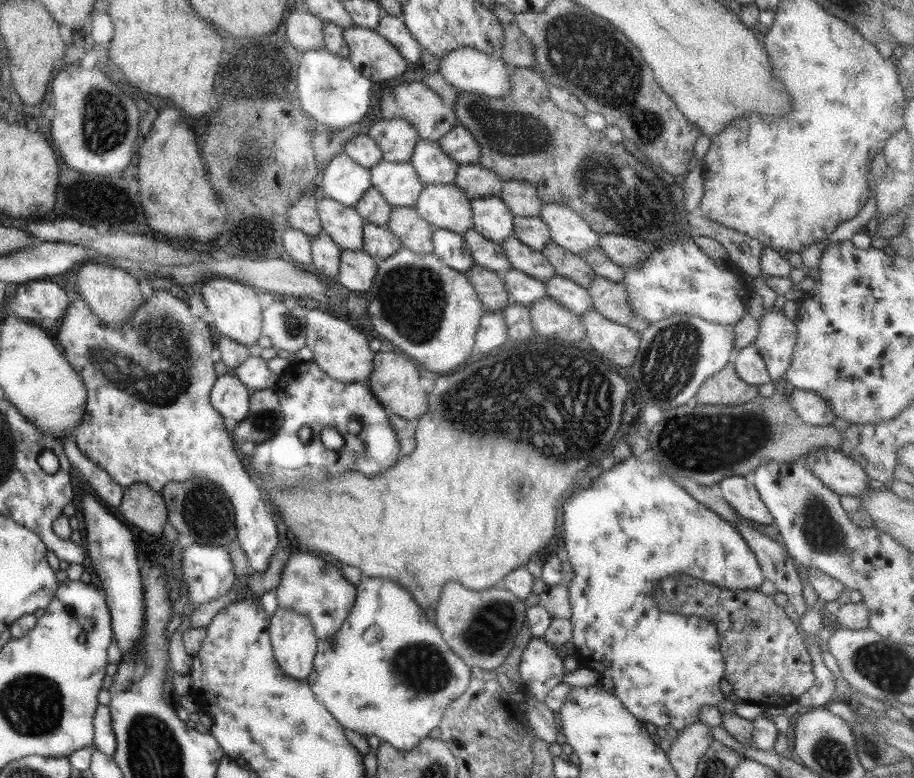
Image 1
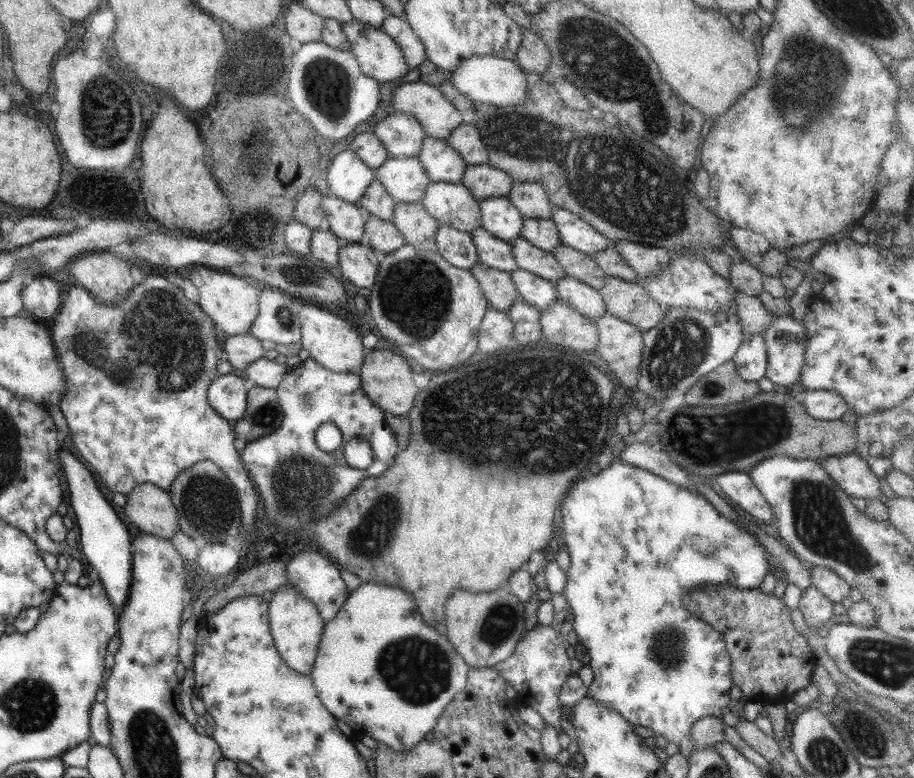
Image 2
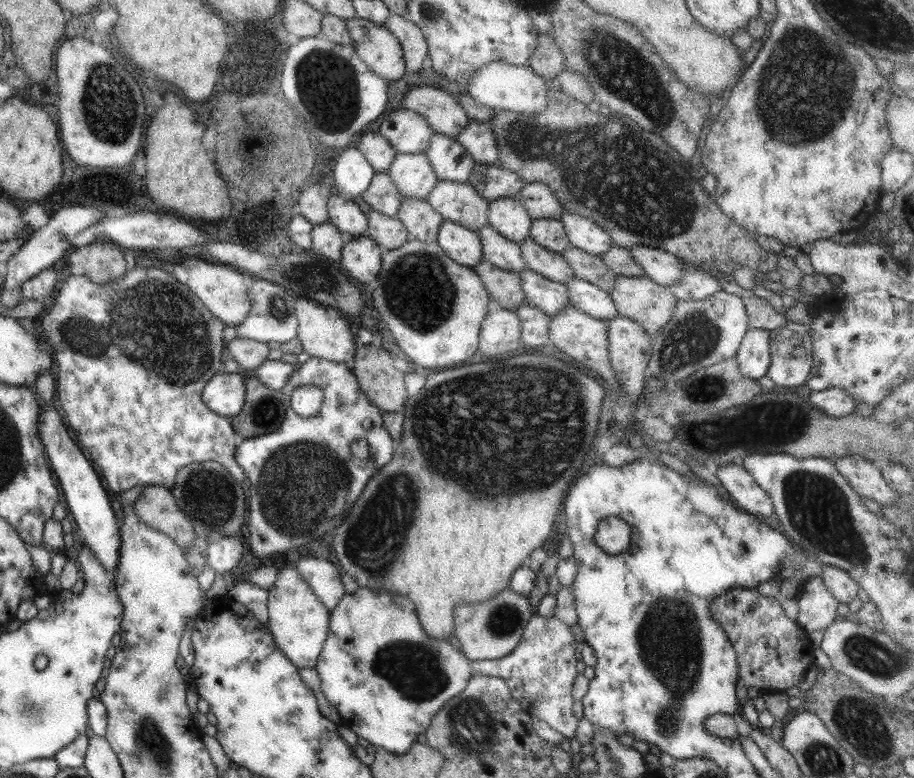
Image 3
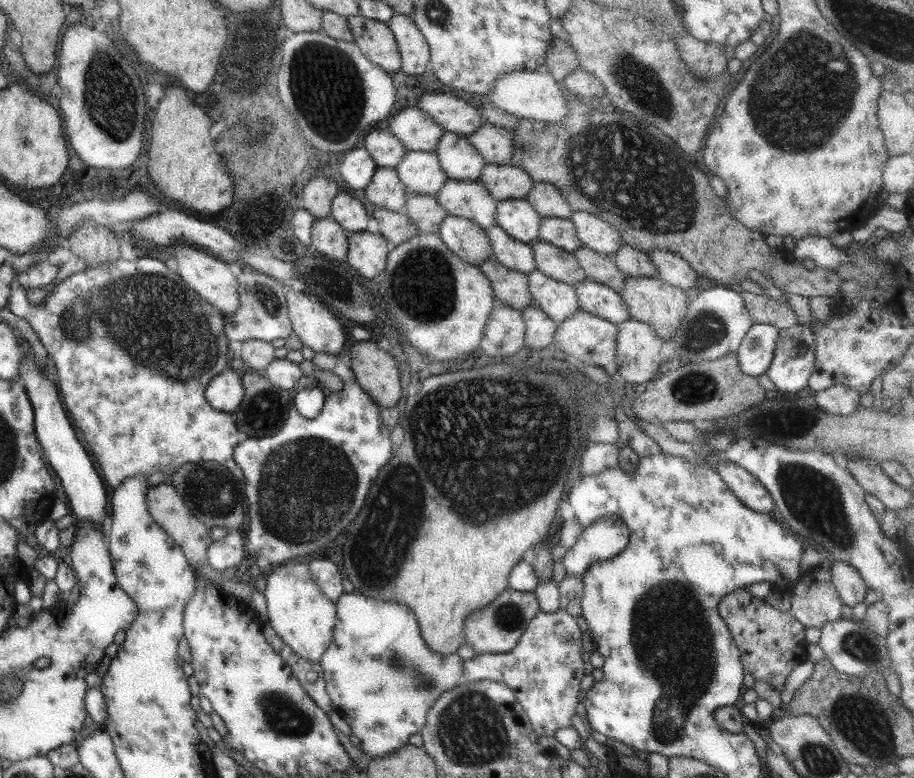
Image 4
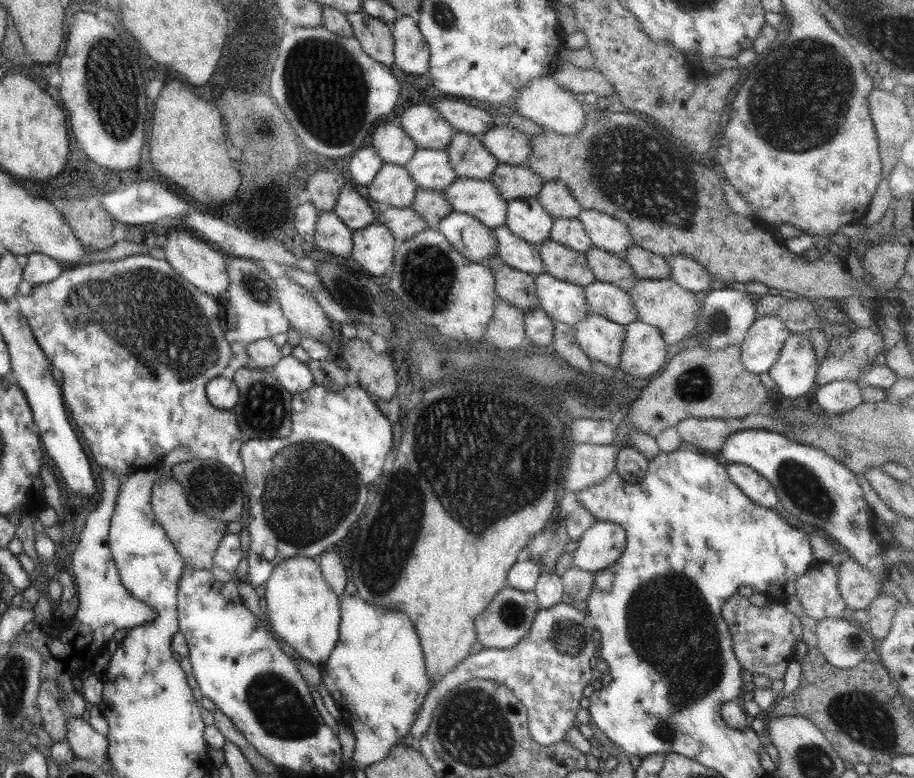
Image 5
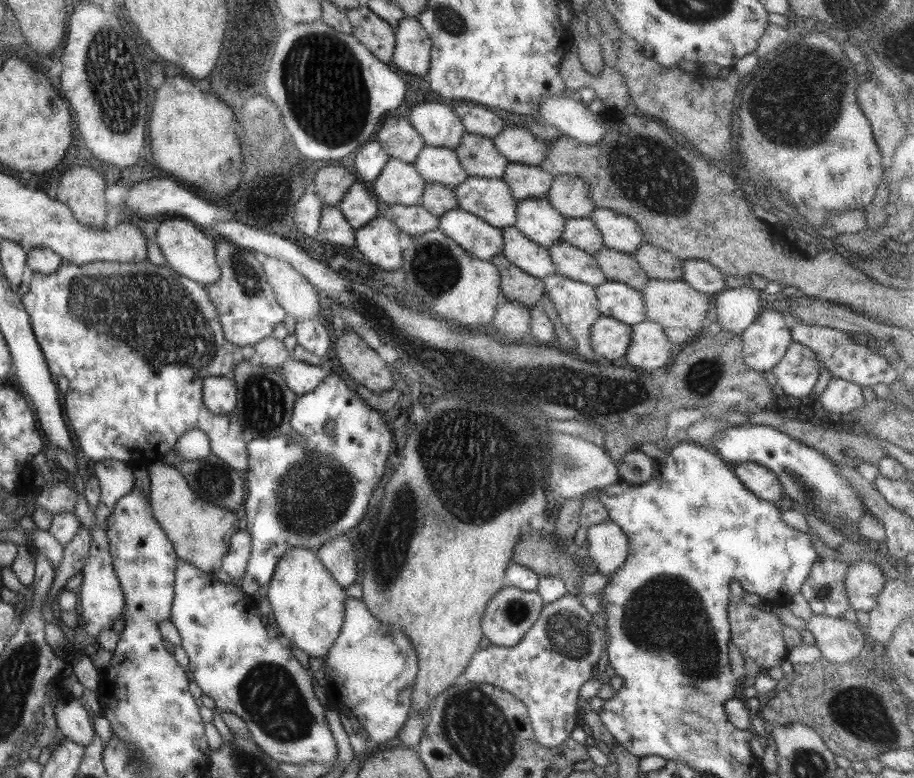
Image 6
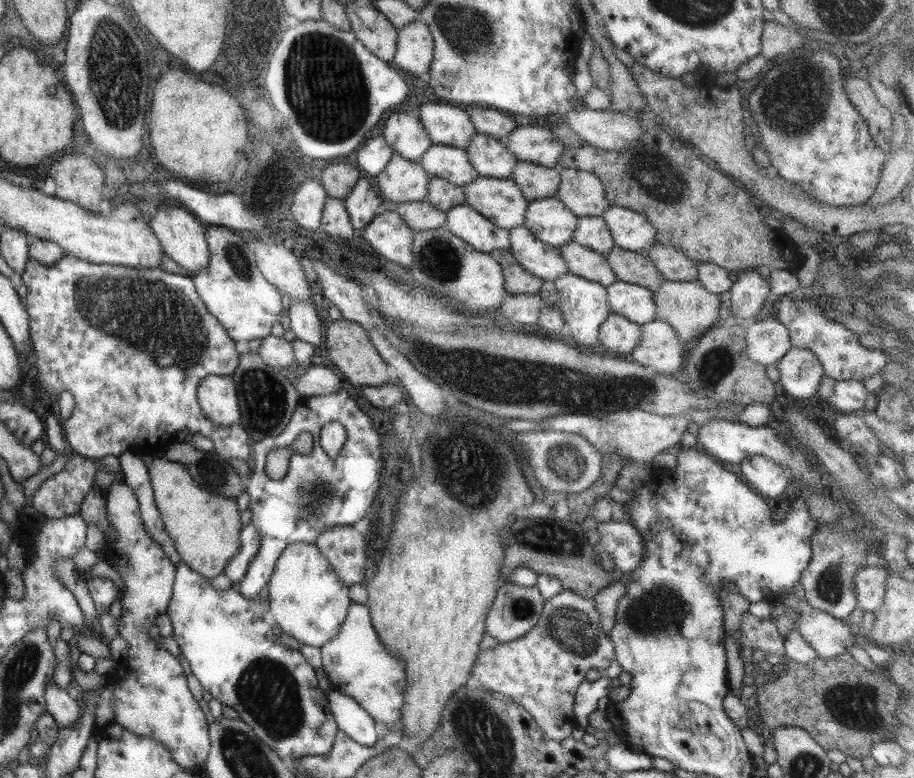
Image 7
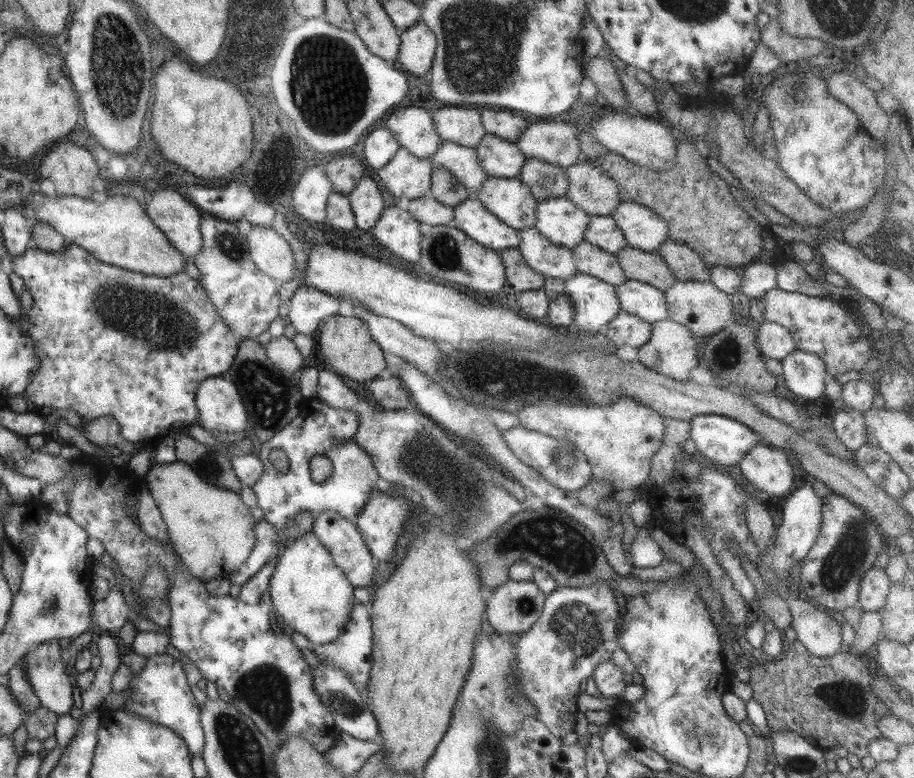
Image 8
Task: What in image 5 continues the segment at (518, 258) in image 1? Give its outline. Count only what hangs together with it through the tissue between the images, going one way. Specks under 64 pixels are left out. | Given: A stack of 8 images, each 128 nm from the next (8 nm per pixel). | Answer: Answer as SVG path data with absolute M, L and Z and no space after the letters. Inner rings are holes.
M548 238L537 245L537 250L541 263L545 267L545 274L581 287L595 281L583 254L556 244Z

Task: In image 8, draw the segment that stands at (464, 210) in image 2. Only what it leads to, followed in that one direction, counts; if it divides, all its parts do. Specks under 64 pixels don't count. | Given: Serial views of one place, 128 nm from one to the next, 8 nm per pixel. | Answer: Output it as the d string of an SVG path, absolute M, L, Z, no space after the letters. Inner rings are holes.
M489 177L479 191L471 196L478 200L485 211L512 230L519 232L534 227L538 201L533 199L529 188L517 178Z

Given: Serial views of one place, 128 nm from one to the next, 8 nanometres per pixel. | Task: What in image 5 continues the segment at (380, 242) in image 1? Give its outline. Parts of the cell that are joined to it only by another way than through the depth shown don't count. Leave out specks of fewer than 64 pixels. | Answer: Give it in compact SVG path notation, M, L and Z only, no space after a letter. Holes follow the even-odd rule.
M382 207L379 225L383 216L384 228L393 234L396 242L409 240L417 232L427 229L426 223L411 208Z

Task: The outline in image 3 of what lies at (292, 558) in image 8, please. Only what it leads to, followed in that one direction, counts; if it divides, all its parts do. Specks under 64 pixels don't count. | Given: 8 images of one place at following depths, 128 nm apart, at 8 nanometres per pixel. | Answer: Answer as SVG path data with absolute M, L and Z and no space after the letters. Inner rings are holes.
M280 568L267 594L267 629L277 648L296 669L314 669L327 638L330 611L301 580L297 568Z

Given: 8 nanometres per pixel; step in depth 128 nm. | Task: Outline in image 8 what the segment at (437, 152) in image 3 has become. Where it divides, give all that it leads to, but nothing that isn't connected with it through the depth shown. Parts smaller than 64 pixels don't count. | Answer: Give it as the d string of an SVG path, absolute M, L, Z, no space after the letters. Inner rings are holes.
M487 133L481 137L474 150L488 178L515 179L526 159L513 142Z

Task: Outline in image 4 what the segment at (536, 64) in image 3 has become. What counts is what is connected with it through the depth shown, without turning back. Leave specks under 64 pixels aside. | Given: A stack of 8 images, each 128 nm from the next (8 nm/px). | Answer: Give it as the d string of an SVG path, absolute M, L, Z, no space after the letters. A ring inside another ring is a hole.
M552 38L551 43L547 45L545 51L545 61L543 61L543 68L553 76L555 81L563 80L571 71L579 67L579 60L573 52L573 48L565 41L558 38Z

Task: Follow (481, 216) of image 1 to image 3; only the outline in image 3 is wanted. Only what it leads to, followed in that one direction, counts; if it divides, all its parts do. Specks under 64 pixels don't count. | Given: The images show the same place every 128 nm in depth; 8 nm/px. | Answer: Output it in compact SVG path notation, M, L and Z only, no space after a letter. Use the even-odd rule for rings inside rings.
M516 198L488 201L488 226L518 245L529 236L532 219Z

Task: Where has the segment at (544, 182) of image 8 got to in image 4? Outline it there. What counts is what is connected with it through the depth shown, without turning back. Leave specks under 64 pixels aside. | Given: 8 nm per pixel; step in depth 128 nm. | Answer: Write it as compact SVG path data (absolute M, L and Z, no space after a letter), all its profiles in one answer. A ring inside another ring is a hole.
M489 163L483 165L477 182L495 201L526 199L527 192L530 192L534 185L521 168Z

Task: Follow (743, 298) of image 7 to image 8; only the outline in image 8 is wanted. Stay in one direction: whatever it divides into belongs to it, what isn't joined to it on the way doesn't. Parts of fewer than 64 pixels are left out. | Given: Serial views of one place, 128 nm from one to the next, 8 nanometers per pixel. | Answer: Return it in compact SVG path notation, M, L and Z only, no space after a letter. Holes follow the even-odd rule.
M758 260L751 263L741 276L741 294L747 298L761 298L767 290L776 288L777 270L775 262L763 264Z

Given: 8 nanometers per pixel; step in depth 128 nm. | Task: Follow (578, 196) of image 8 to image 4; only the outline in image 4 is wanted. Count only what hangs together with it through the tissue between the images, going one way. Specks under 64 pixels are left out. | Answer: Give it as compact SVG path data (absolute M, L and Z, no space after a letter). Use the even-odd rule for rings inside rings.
M550 183L534 184L525 200L539 217L570 219L572 214L565 200Z

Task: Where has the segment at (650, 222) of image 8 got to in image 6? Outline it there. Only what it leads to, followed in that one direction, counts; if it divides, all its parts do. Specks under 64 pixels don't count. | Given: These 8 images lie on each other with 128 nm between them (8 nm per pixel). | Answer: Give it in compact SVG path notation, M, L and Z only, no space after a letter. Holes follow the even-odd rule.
M595 208L588 218L599 231L603 238L602 244L607 249L633 254L642 244L643 232L633 220L625 216L608 209Z

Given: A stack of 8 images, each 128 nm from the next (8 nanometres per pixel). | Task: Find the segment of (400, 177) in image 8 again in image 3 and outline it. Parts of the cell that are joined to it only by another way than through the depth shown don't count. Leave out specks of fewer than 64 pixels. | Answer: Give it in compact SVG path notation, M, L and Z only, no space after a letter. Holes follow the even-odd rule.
M375 172L369 187L360 195L363 202L372 211L387 217L394 217L400 206L401 197L397 193L393 182L386 176L386 172Z

